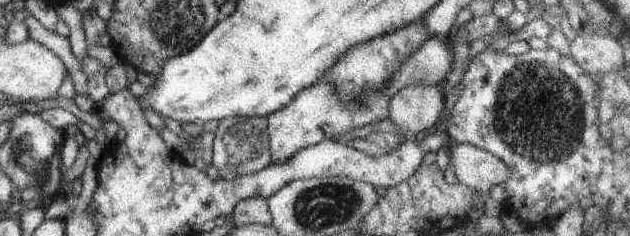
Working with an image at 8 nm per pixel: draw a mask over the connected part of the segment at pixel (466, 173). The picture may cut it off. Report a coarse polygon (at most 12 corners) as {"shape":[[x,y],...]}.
{"shape":[[471,144],[448,147],[459,184],[485,195],[510,166]]}

